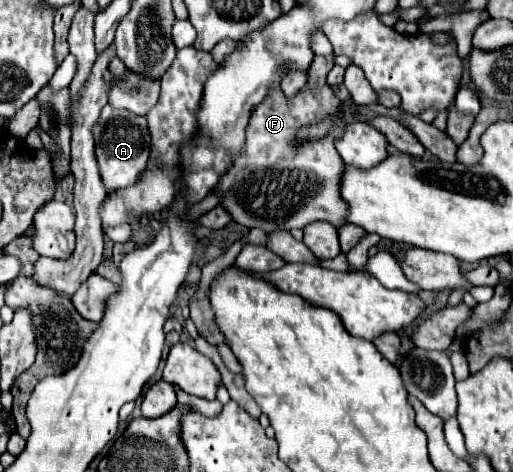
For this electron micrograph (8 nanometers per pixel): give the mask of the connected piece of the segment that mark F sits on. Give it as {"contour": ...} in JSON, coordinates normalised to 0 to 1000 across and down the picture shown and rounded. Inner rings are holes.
{"contour":[[[641,182],[610,191],[587,186],[571,208],[556,208],[548,191],[528,191],[520,199],[489,246],[474,326],[458,335],[450,360],[423,390],[423,407],[435,419],[431,432],[462,475],[478,483],[509,483],[517,492],[591,483],[618,466],[673,475],[676,432],[661,415],[669,339],[649,309],[649,292],[665,284],[669,263],[618,301],[579,305],[571,297],[587,267],[649,246],[661,225],[665,212],[653,208]]]}

